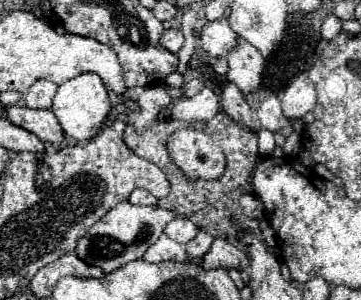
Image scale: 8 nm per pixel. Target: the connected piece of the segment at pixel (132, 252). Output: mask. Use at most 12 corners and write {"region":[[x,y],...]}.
{"region":[[122,201],[80,237],[104,273],[142,259],[174,213]]}

